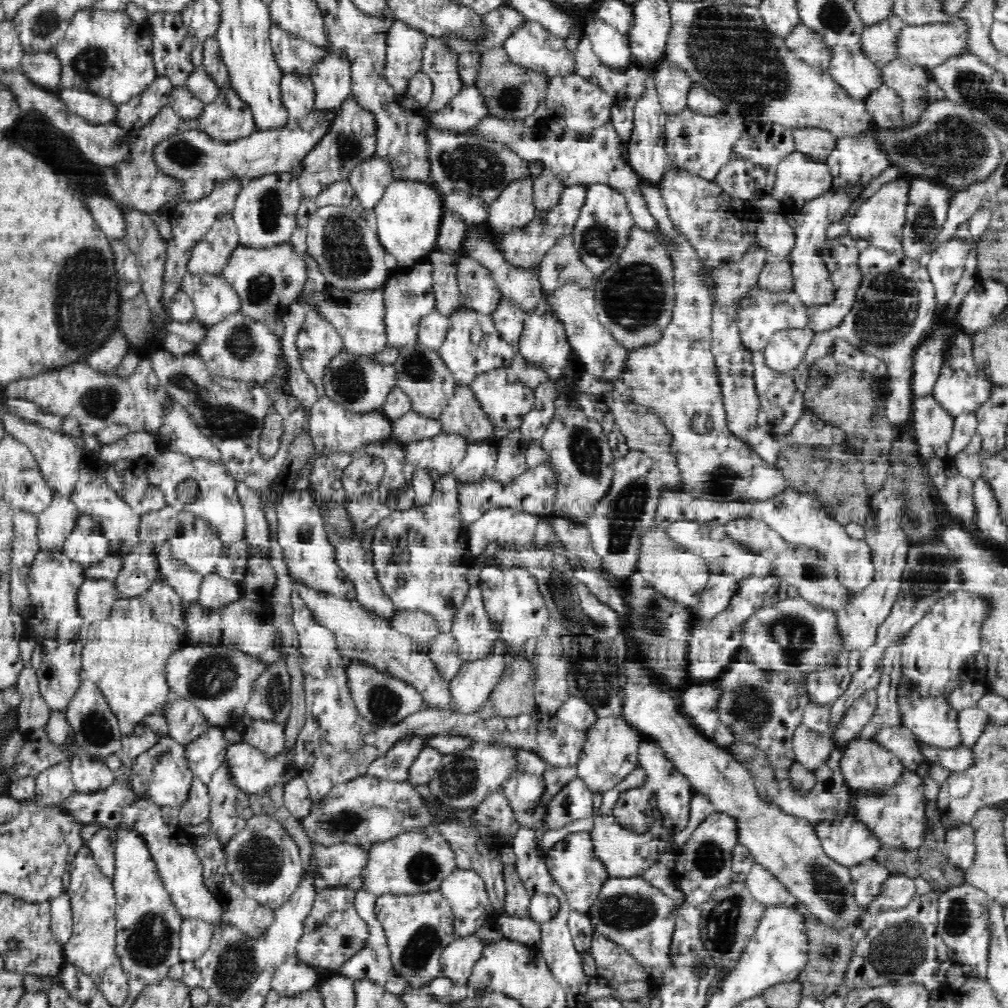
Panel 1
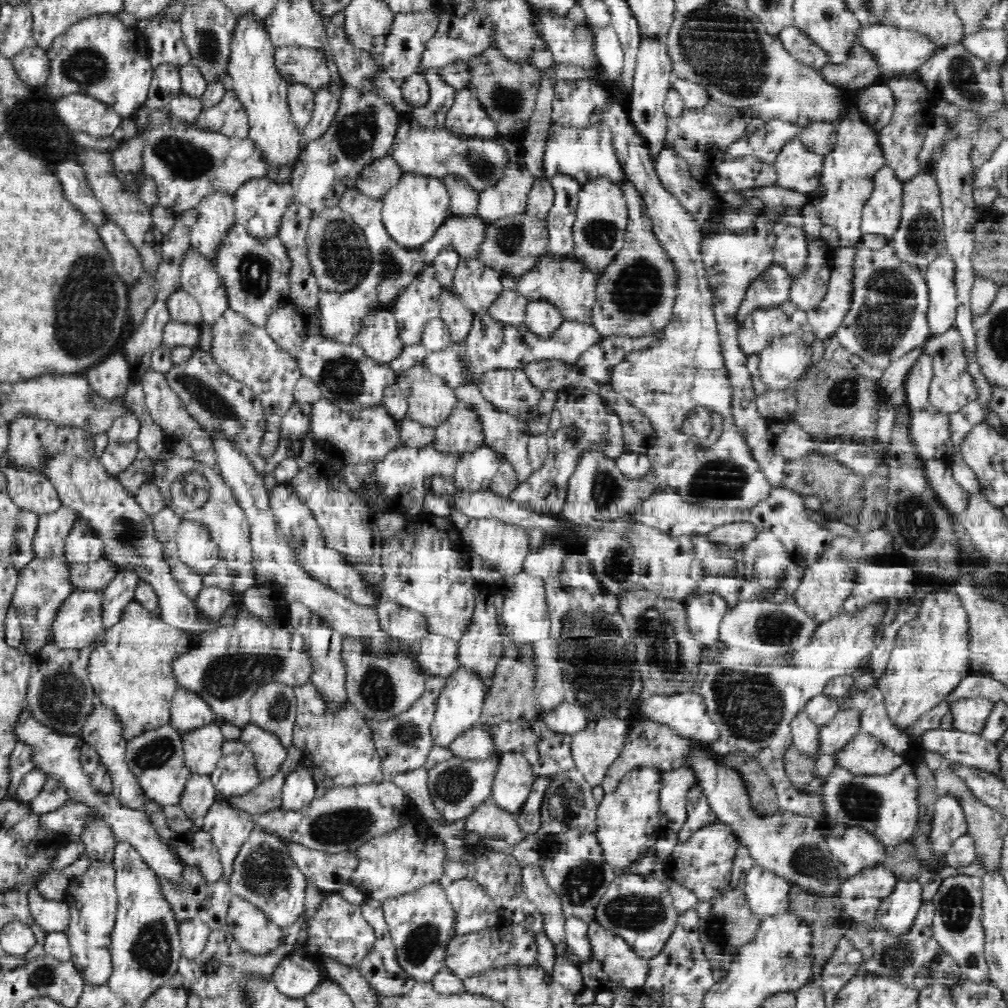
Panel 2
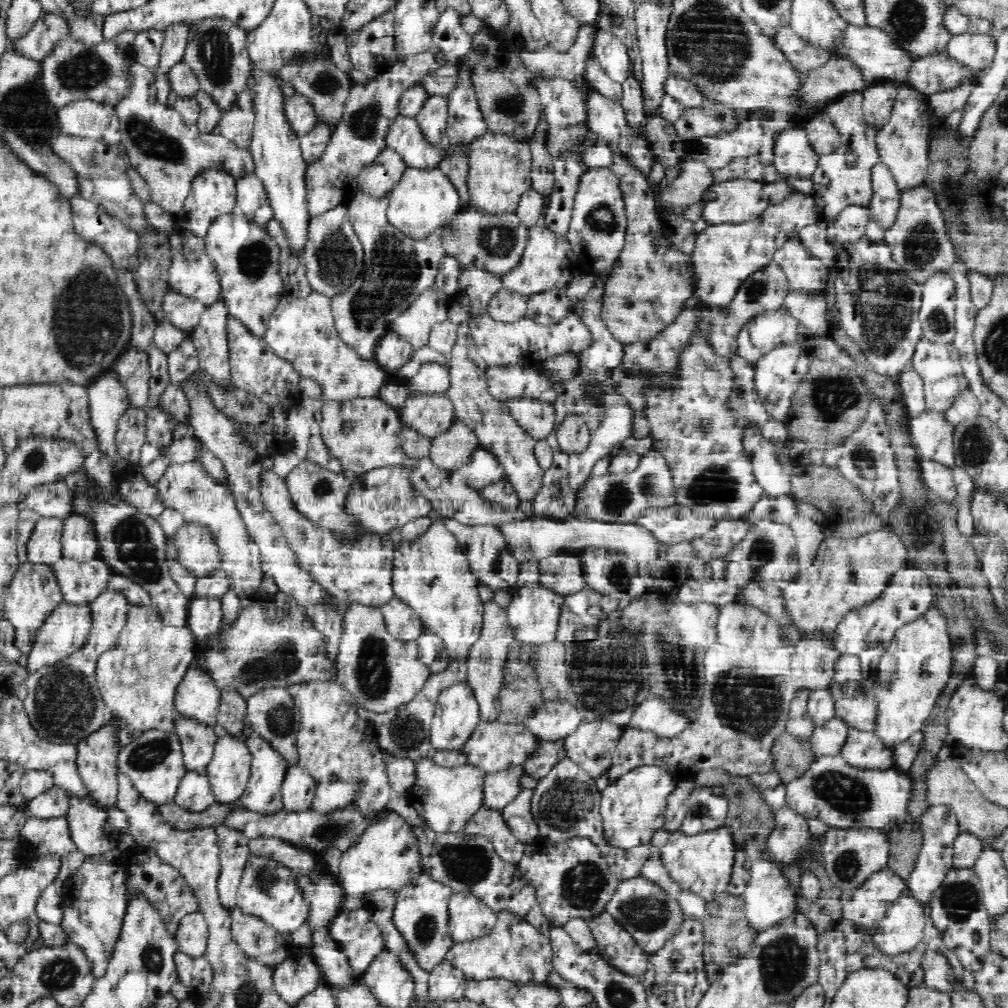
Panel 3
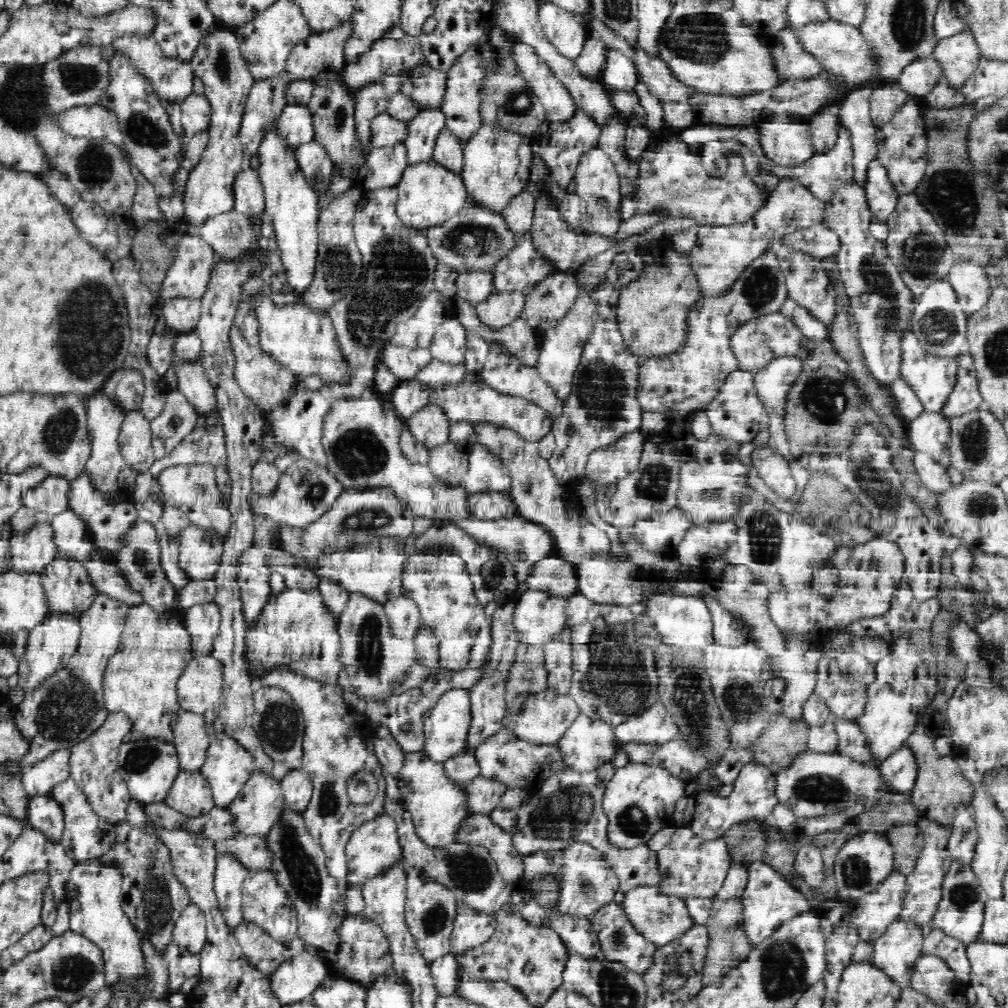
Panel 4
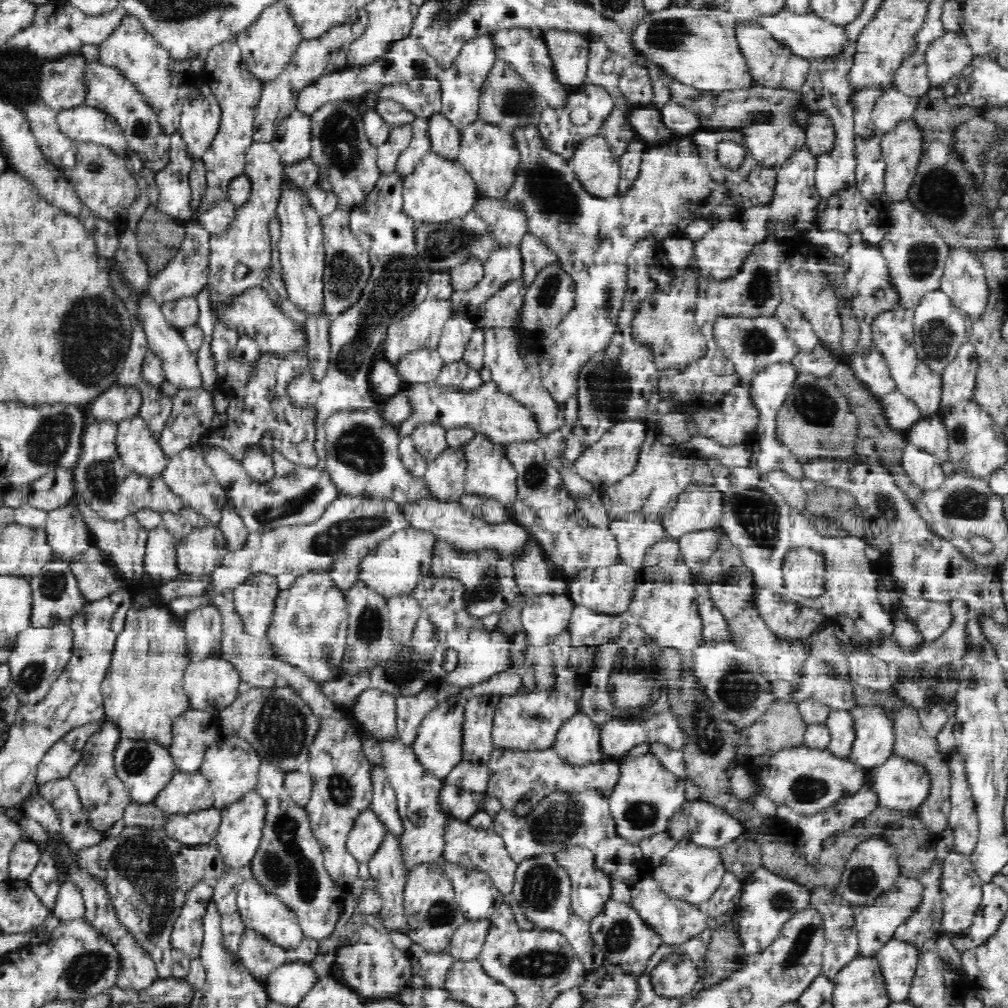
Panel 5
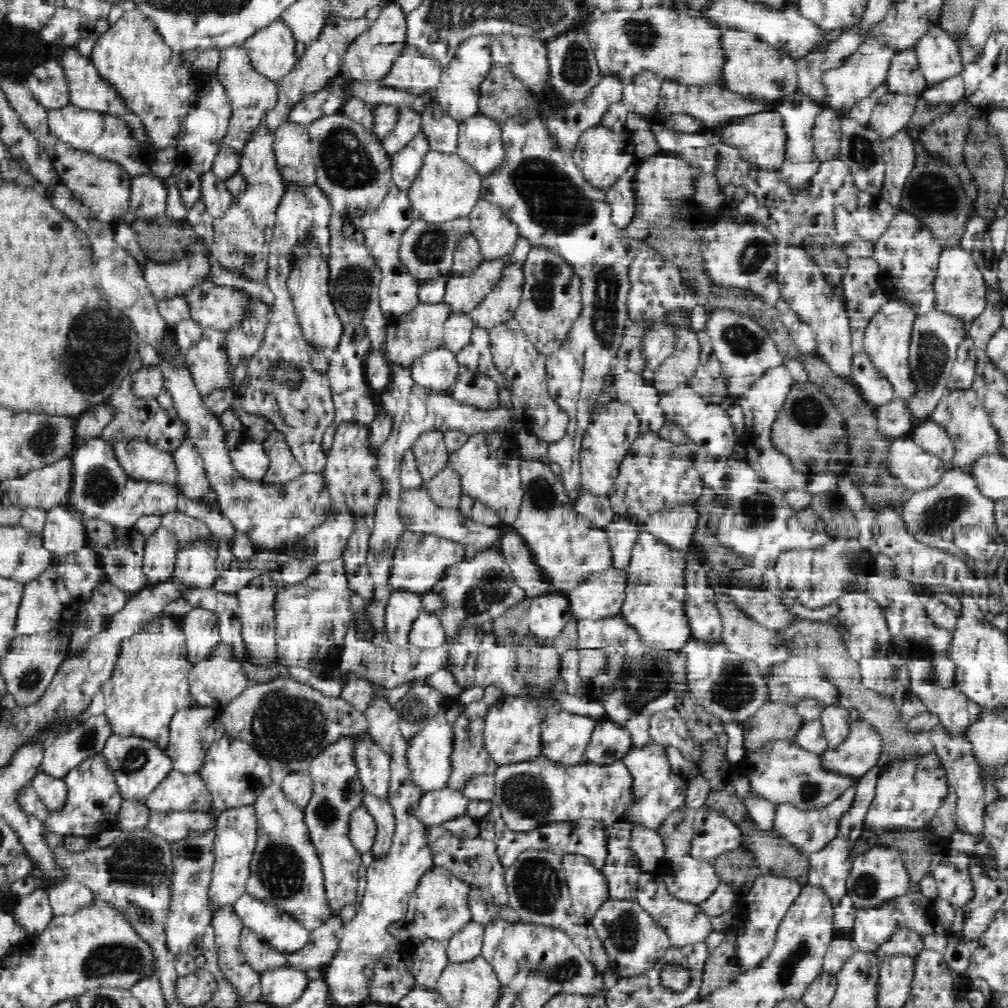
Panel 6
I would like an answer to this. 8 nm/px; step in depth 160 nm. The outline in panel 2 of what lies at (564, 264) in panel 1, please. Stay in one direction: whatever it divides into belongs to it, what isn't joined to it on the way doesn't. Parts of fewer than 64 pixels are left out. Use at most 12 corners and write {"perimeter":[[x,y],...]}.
{"perimeter":[[570,174],[548,178],[555,192],[545,218],[547,249],[573,250],[572,227],[580,181]]}

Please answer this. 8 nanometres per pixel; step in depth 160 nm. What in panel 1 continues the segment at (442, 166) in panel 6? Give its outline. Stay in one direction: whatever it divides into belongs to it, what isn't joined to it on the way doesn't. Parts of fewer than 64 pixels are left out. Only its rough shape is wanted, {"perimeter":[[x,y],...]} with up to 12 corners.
{"perimeter":[[395,179],[374,207],[386,252],[428,259],[445,211],[432,183]]}

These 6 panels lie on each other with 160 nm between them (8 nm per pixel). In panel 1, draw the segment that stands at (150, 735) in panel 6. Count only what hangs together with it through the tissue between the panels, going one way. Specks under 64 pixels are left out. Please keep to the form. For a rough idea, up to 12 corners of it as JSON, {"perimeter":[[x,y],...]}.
{"perimeter":[[143,596],[85,627],[83,678],[123,735],[163,710],[181,627]]}

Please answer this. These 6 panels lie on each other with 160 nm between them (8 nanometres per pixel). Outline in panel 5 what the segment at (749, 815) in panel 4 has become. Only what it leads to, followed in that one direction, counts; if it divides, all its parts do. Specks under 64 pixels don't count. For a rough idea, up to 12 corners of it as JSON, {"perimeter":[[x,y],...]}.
{"perimeter":[[701,799],[691,802],[689,841],[719,850],[746,832]]}

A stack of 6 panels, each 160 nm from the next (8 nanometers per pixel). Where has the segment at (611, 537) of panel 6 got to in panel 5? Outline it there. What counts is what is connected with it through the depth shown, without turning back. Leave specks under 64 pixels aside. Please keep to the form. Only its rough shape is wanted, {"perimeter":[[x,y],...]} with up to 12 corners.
{"perimeter":[[660,517],[608,520],[619,562],[638,569],[669,543]]}

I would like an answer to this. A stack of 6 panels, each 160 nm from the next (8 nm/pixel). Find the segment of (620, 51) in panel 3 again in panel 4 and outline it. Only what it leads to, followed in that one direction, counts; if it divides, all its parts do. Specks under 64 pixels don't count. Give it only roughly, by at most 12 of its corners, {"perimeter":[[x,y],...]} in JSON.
{"perimeter":[[607,49],[601,82],[635,93],[640,81],[629,57]]}

